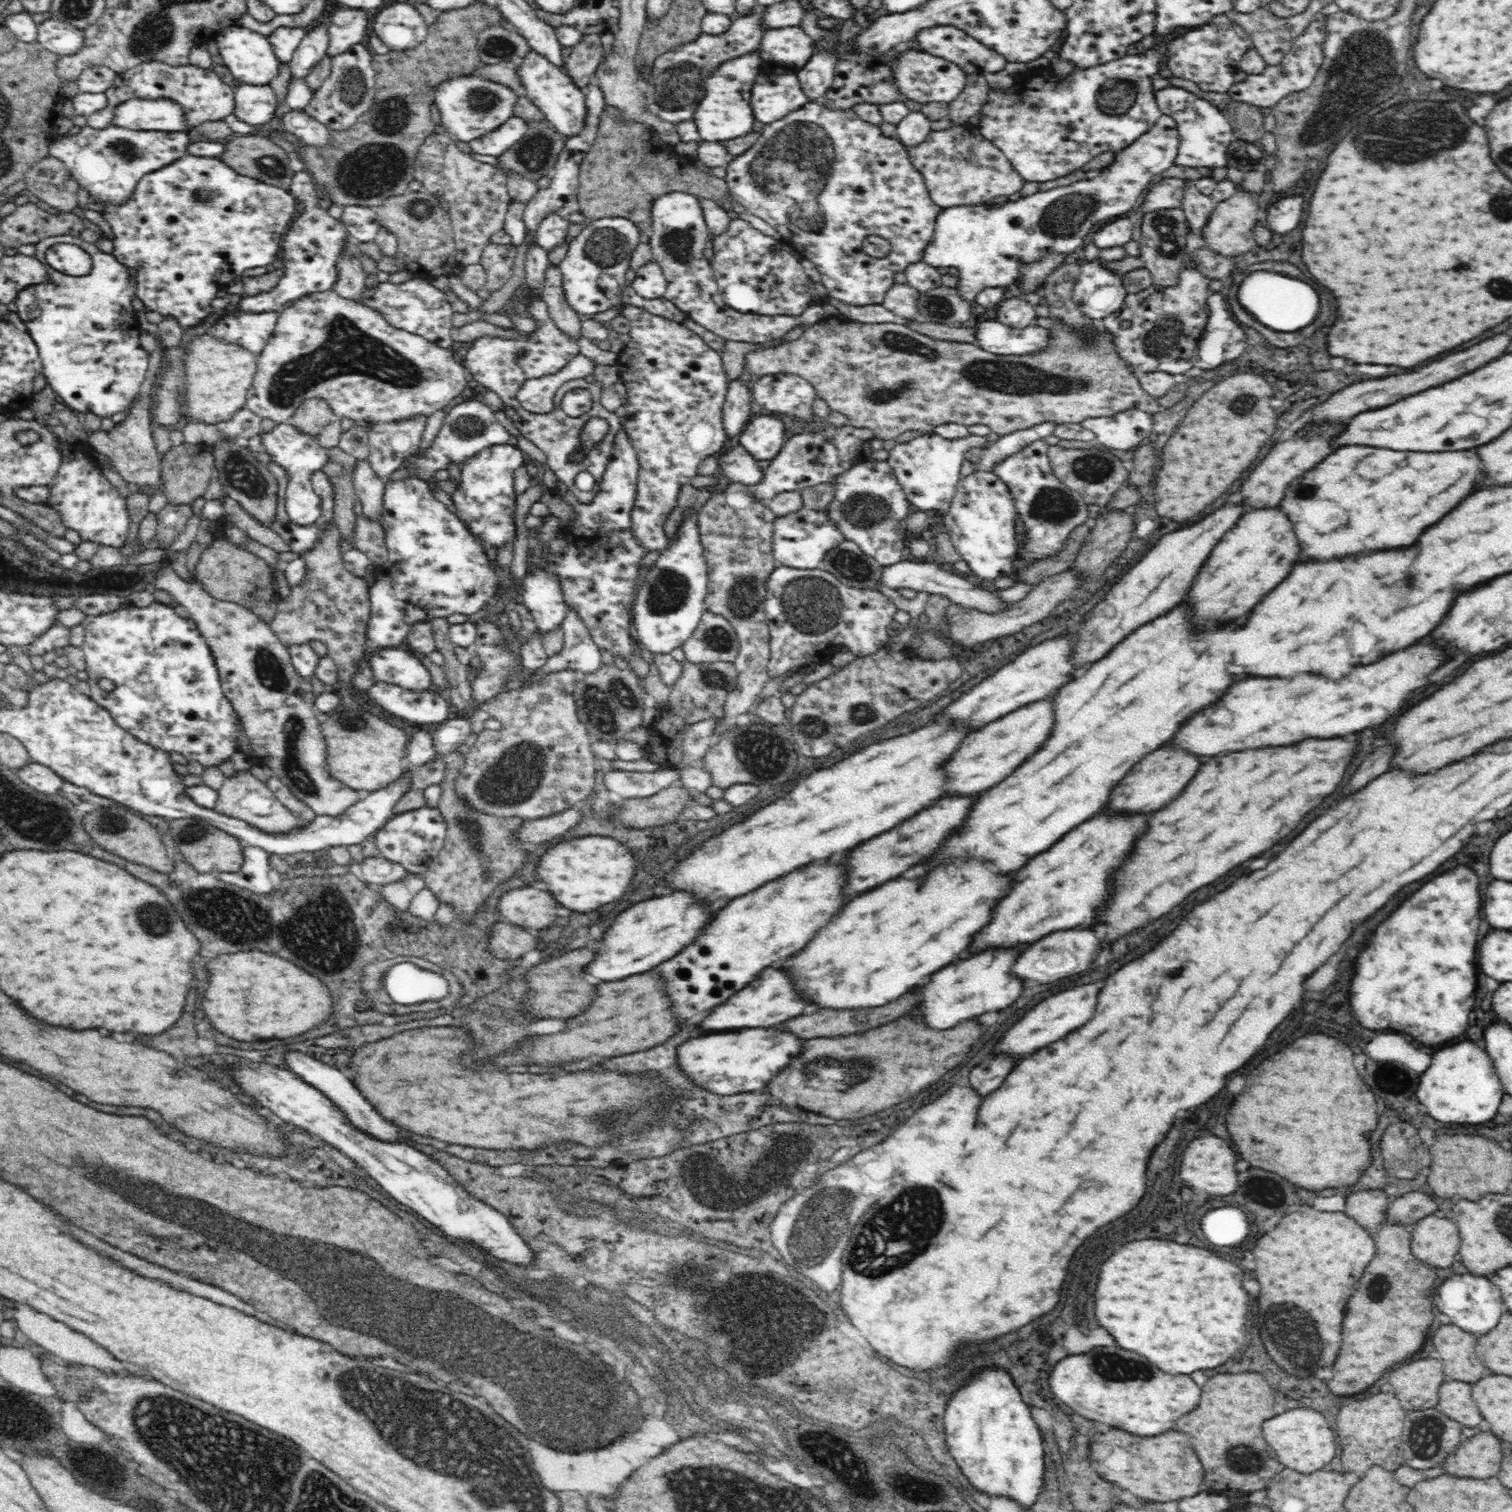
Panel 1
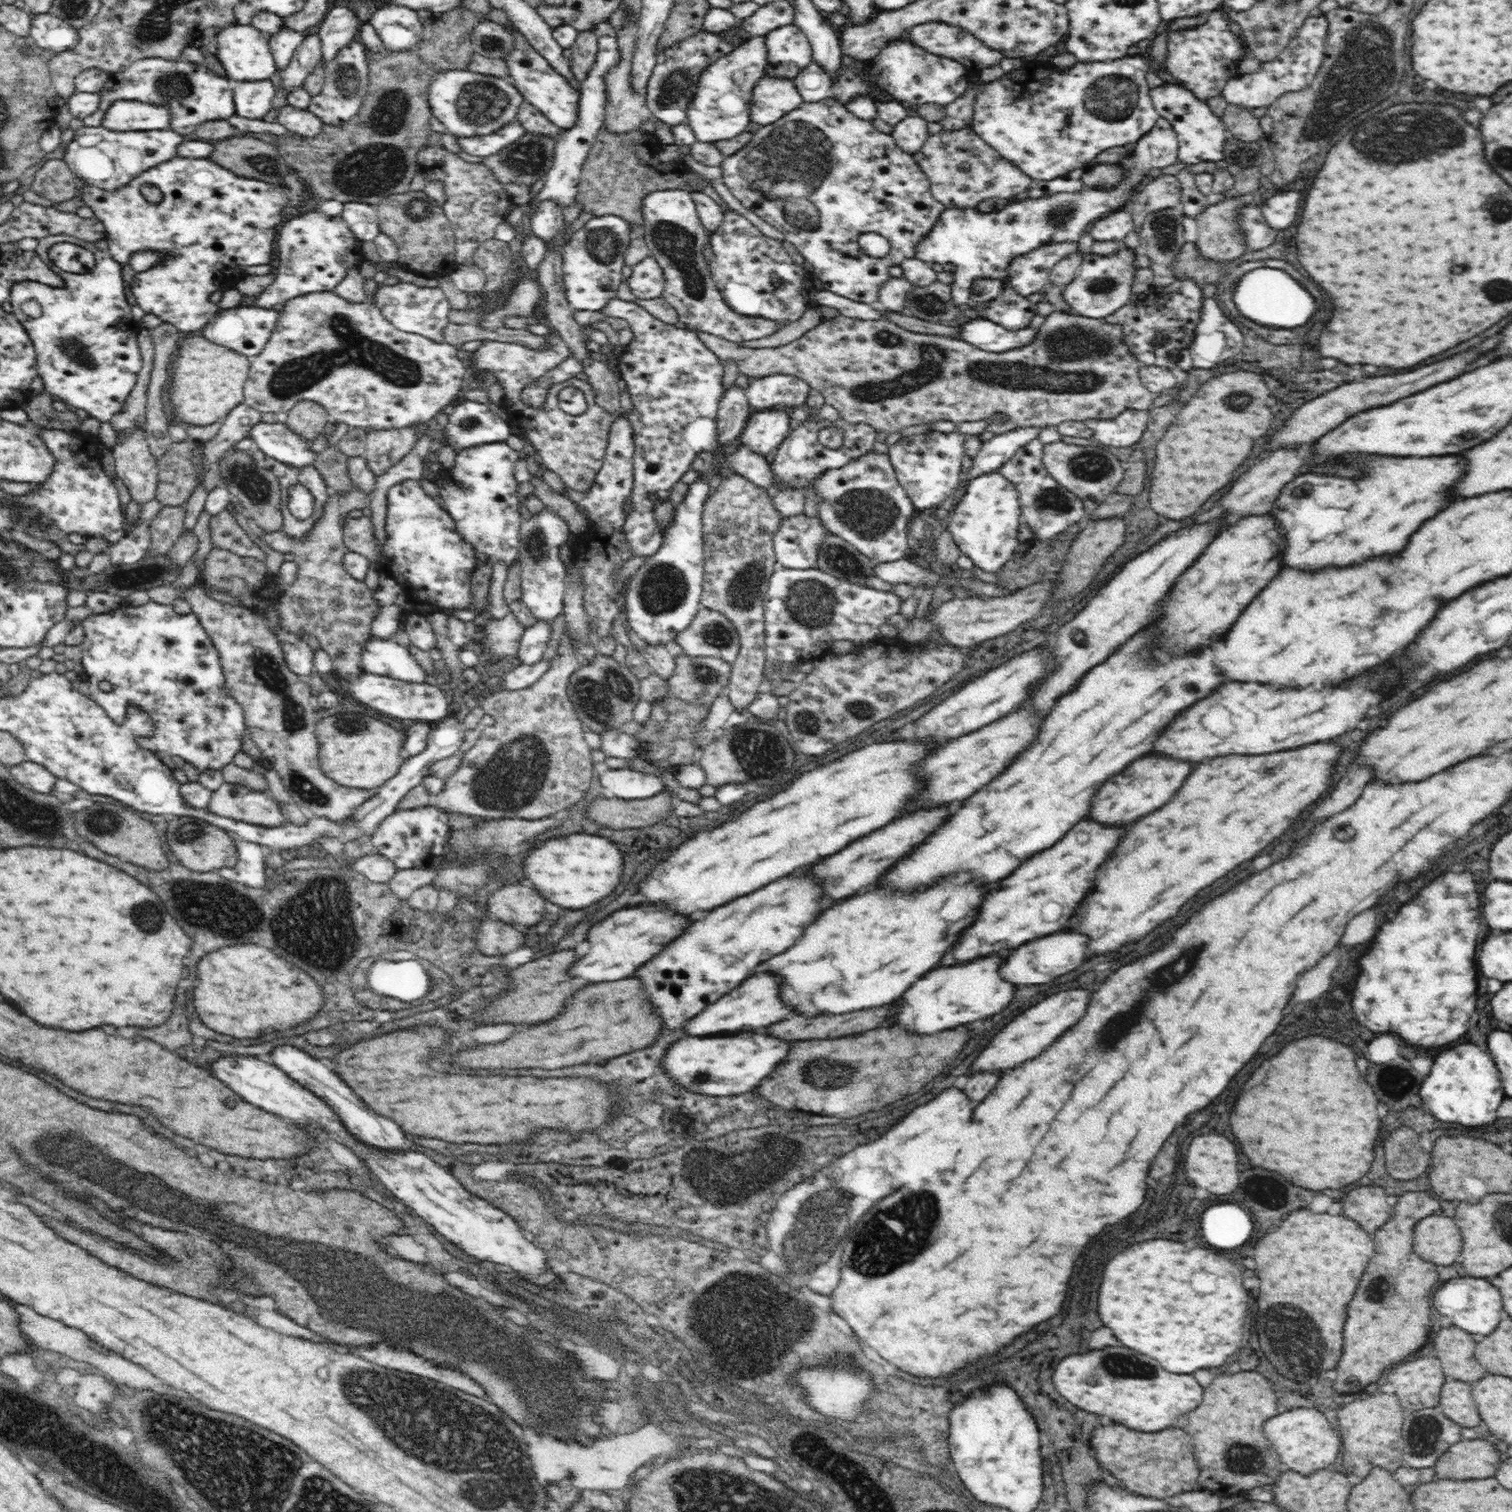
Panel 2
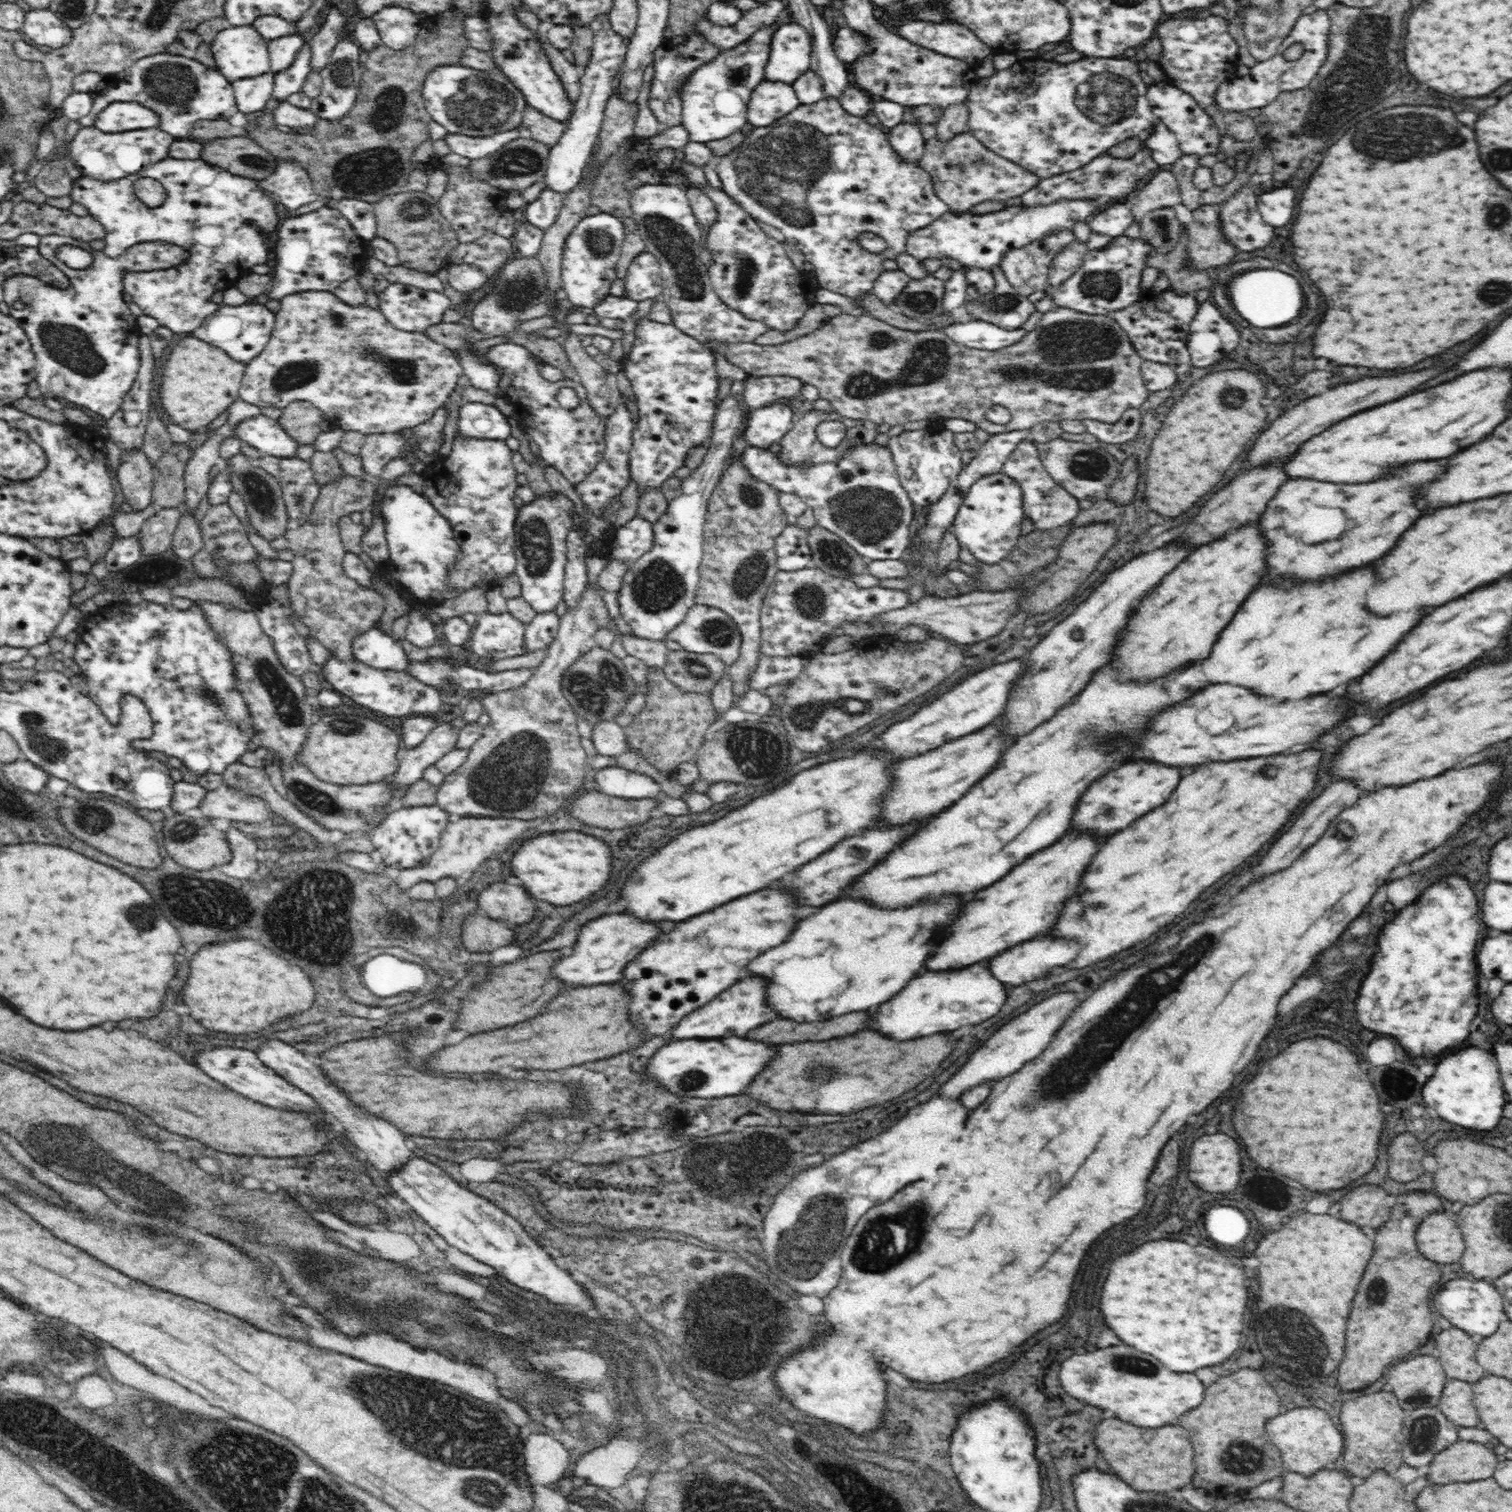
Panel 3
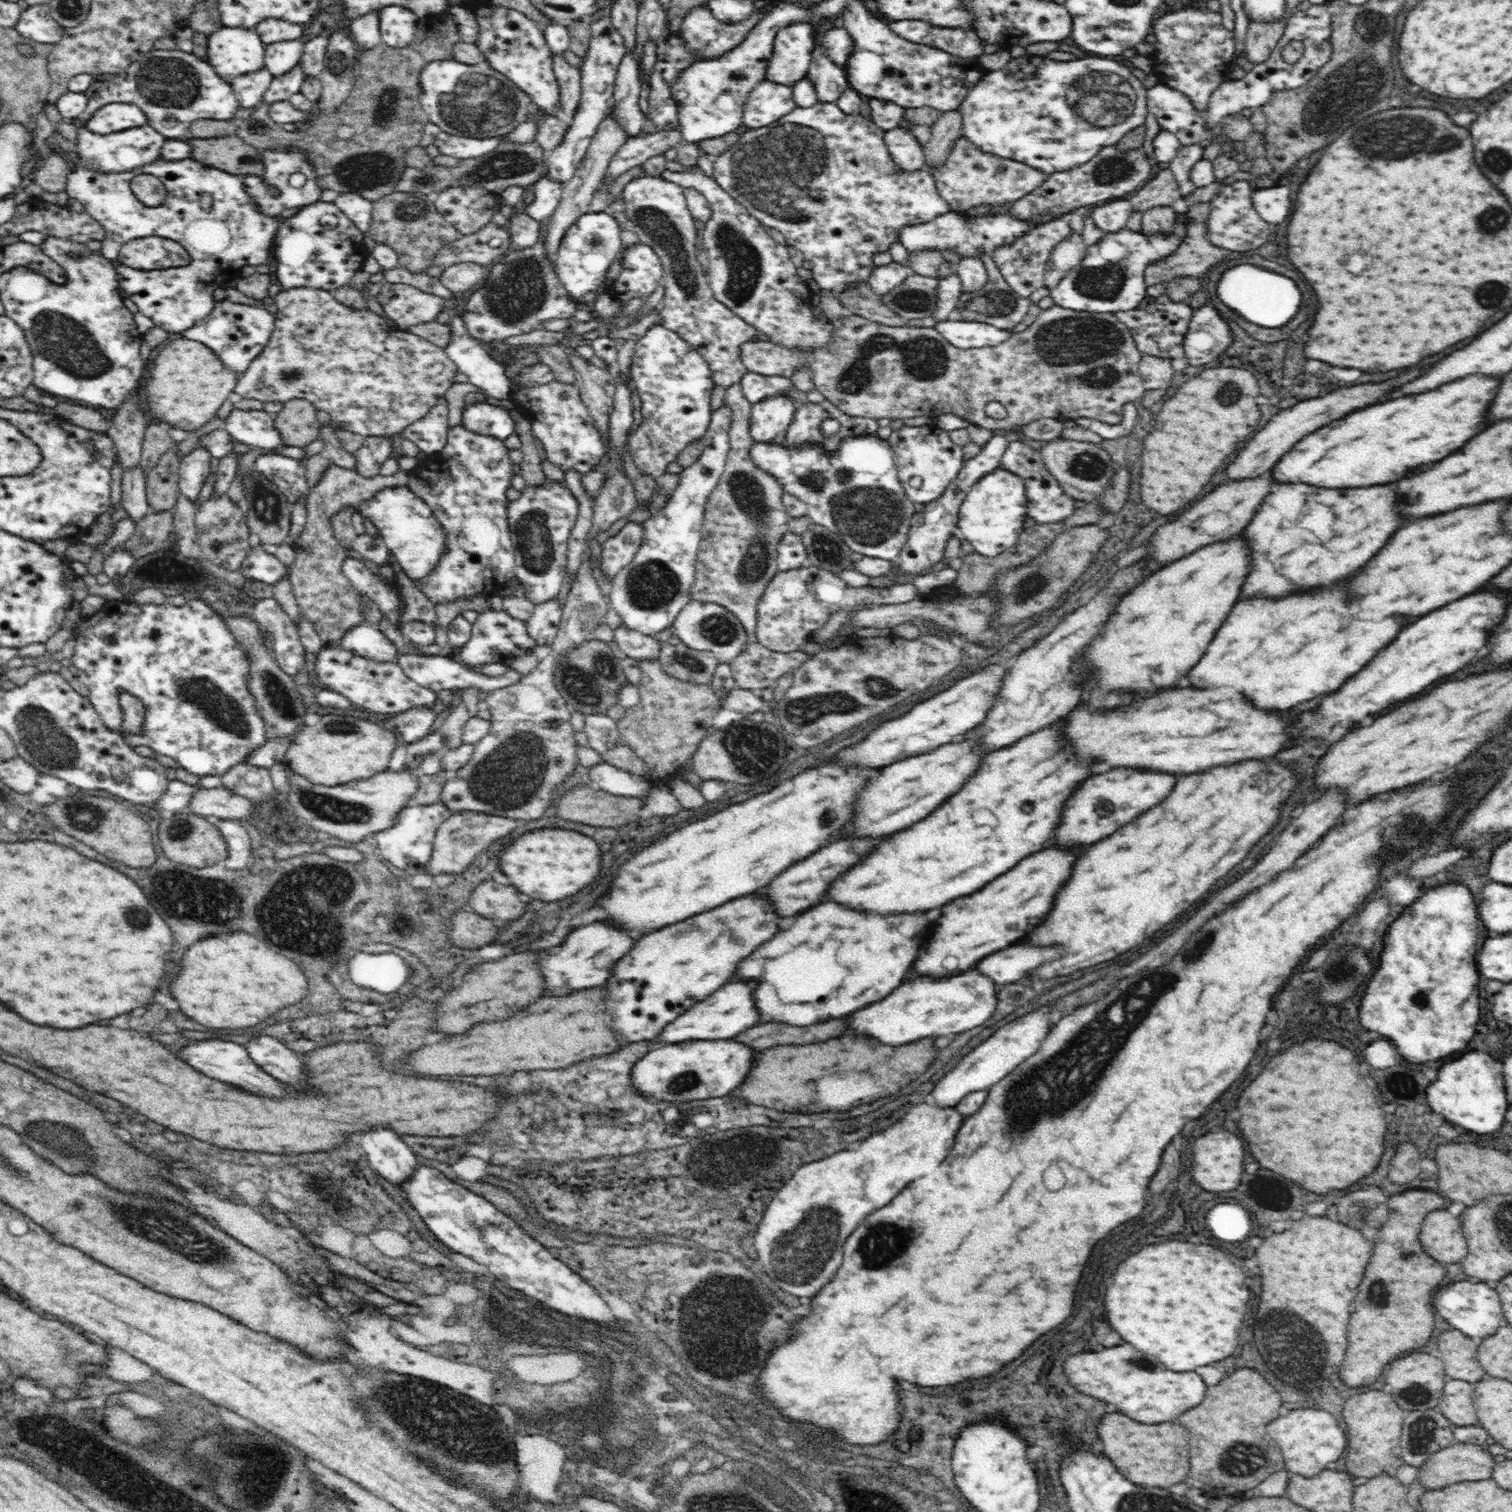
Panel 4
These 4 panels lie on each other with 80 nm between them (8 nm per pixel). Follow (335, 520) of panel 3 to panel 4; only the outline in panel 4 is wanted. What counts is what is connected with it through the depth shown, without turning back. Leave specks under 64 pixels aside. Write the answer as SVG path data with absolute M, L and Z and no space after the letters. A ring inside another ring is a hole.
M331 463L324 470L322 478L308 490L305 530L291 543L295 550L295 560L289 570L290 583L301 614L314 625L326 646L340 647L341 639L347 631L352 631L358 625L367 625L362 610L366 608L366 600L374 602L364 593L357 592L350 580L343 575L342 568L347 559L346 548L334 536L332 516L345 507L356 509L360 502L372 499L382 488L405 486L408 482L407 474L407 471L400 469L392 476L378 474L366 478L352 468Z

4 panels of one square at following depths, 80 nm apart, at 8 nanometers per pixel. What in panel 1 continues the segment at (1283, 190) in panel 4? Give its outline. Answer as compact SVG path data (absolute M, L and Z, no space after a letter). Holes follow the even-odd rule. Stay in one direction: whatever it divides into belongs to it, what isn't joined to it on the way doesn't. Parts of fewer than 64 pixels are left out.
M1288 196L1288 198L1280 198L1278 202L1272 203L1267 208L1266 220L1270 230L1278 232L1278 234L1286 234L1292 232L1296 228L1296 224L1302 222L1302 214L1304 214L1304 198L1302 196Z

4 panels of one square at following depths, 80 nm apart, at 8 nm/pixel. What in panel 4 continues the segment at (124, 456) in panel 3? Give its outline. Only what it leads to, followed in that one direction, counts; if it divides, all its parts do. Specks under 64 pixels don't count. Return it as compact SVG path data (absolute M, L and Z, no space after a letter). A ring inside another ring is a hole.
M139 466L123 472L120 505L134 524L138 524L148 510L146 476Z

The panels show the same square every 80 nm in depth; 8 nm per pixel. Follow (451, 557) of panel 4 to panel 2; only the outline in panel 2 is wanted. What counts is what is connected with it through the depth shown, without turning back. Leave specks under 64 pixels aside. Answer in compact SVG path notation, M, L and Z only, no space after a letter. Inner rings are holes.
M505 442L486 443L471 450L462 450L455 456L454 464L450 468L442 465L437 479L432 480L438 487L438 495L433 498L453 517L457 532L462 532L465 540L473 545L481 565L505 564L508 569L519 556L518 534L523 518L518 511L520 501L516 496L518 490L513 468L522 454Z

